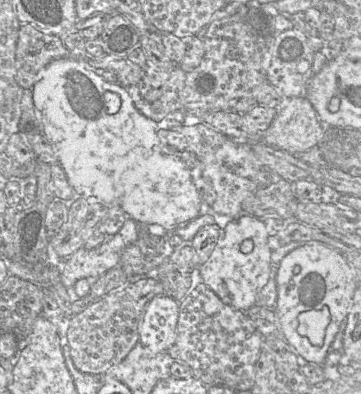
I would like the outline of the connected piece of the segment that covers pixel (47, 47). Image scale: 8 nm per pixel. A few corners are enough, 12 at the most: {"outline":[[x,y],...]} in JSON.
{"outline":[[21,24],[16,81],[32,88],[56,59],[71,58],[58,36]]}

